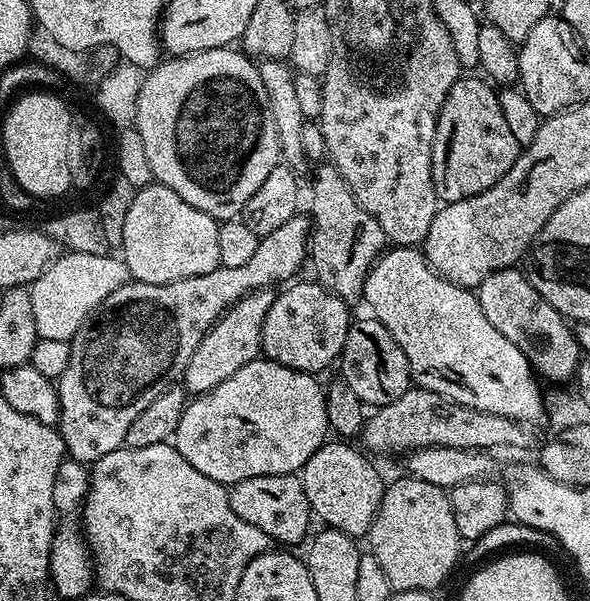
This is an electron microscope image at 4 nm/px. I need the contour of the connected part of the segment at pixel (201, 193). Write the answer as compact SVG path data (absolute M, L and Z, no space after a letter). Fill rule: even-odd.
M233 46L197 51L191 55L179 55L167 58L167 60L167 63L165 61L159 62L143 78L142 88L136 101L133 122L133 126L138 130L144 141L144 150L148 156L148 165L152 165L154 179L164 184L168 189L172 189L172 193L184 197L184 201L188 201L188 205L208 213L214 219L219 221L237 219L241 216L248 197L252 197L252 193L256 193L256 189L260 189L260 185L268 177L268 173L272 173L272 169L279 166L280 163L278 134L276 133L276 125L272 121L272 109L268 105L268 93L264 93L264 81L260 81L258 63L251 56L235 49Z

